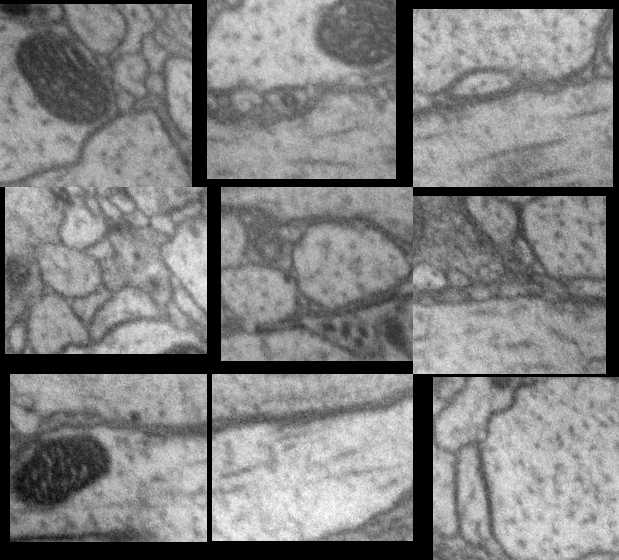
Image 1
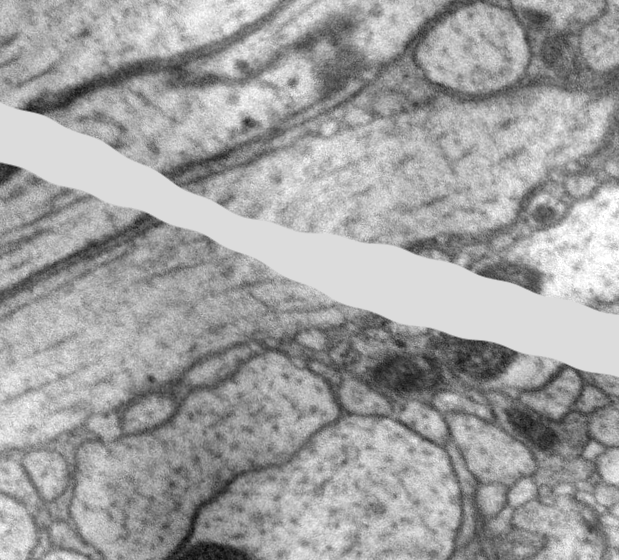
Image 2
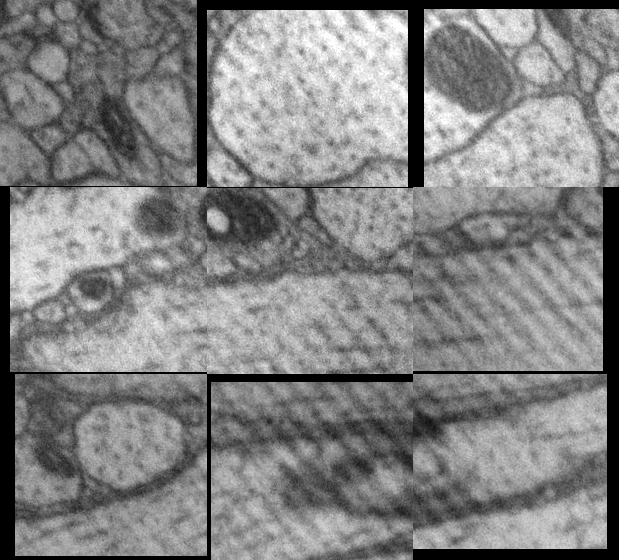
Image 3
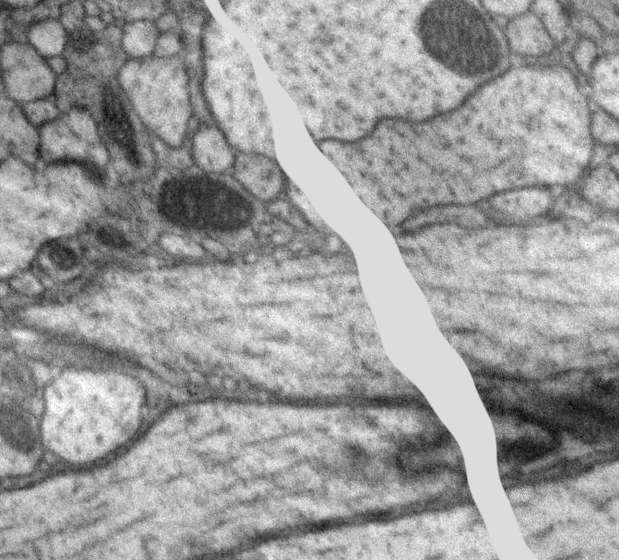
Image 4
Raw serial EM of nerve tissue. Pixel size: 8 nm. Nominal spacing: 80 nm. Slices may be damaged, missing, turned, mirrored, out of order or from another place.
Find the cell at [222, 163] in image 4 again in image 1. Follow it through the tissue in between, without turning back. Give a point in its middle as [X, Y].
[472, 497]

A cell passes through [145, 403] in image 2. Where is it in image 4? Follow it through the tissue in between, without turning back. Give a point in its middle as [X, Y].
[523, 204]

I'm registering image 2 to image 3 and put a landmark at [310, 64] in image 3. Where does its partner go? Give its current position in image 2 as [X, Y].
[372, 532]

